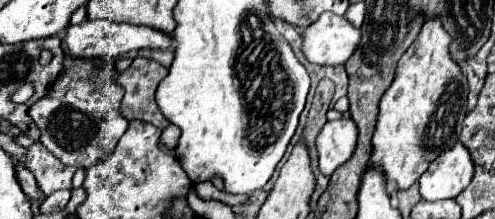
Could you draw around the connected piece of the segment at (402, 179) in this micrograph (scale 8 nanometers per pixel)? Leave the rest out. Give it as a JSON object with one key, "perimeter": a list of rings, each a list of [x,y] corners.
{"perimeter":[[[427,20],[415,44],[401,56],[395,80],[381,98],[371,166],[381,170],[385,180],[395,184],[395,190],[411,188],[429,164],[459,140],[467,114],[467,80],[451,60],[449,44],[451,36],[443,30],[441,20]]]}

